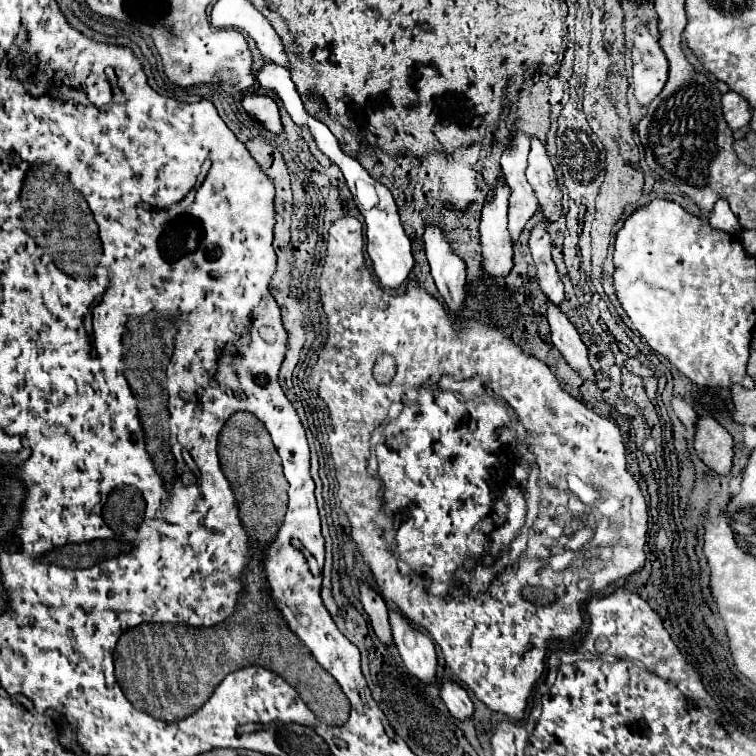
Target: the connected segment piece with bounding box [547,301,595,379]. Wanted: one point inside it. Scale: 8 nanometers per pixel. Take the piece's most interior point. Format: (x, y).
(564, 336)

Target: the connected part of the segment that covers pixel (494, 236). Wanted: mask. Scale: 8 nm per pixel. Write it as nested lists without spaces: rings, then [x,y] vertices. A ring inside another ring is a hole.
[[[499,171],[497,187],[487,197],[481,211],[481,245],[483,245],[483,267],[491,275],[507,275],[513,267],[513,241],[507,229],[511,189],[505,183],[503,171]]]

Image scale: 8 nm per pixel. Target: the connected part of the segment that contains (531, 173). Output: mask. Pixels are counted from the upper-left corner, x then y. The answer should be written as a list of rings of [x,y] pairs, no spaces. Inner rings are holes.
[[[531,137],[527,181],[535,189],[535,197],[539,199],[539,207],[545,219],[547,221],[559,219],[561,217],[561,189],[557,185],[547,149],[537,137]]]

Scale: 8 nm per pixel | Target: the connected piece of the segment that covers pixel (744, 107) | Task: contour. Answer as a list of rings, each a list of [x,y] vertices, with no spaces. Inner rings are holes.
[[[727,91],[721,97],[721,103],[723,103],[723,117],[733,131],[745,127],[751,121],[751,109],[741,95],[737,95],[733,91]]]

